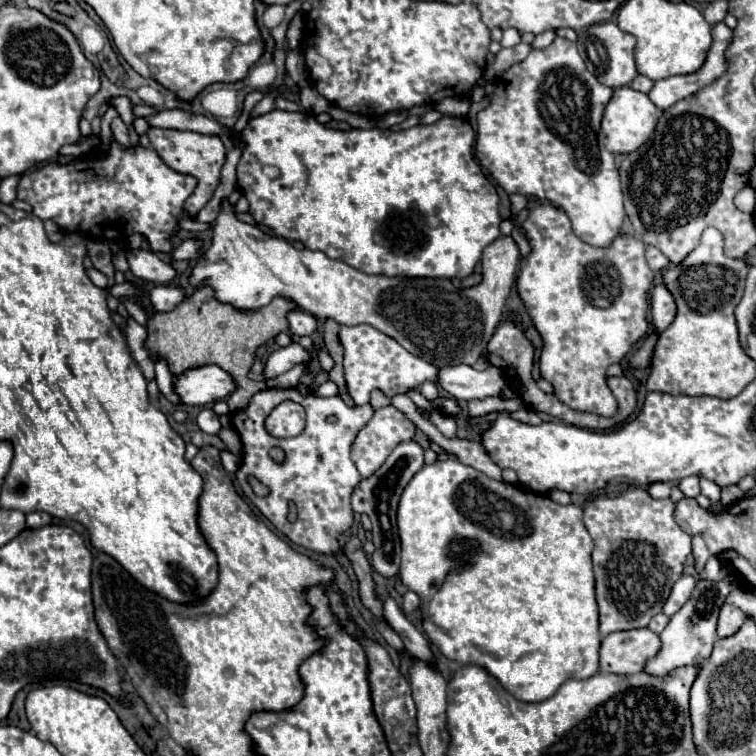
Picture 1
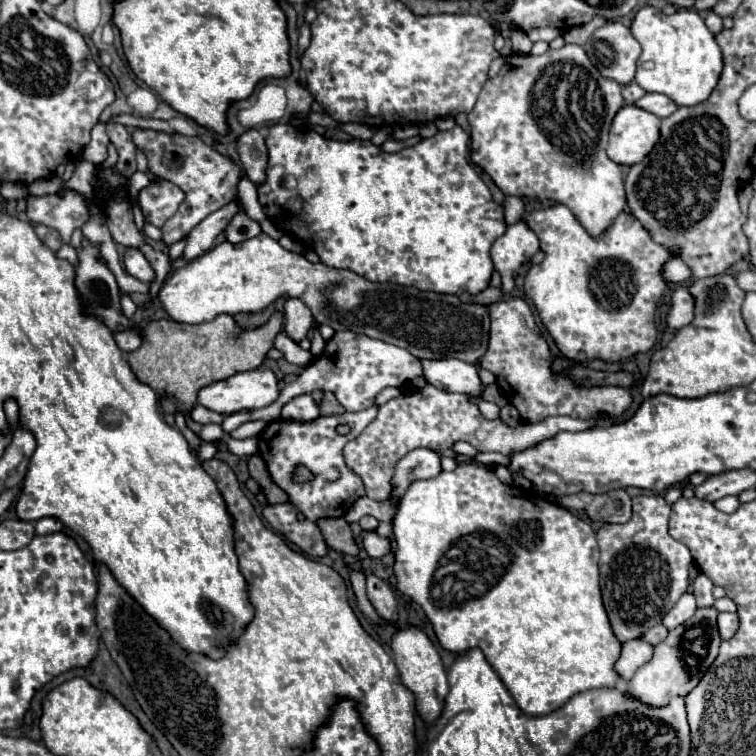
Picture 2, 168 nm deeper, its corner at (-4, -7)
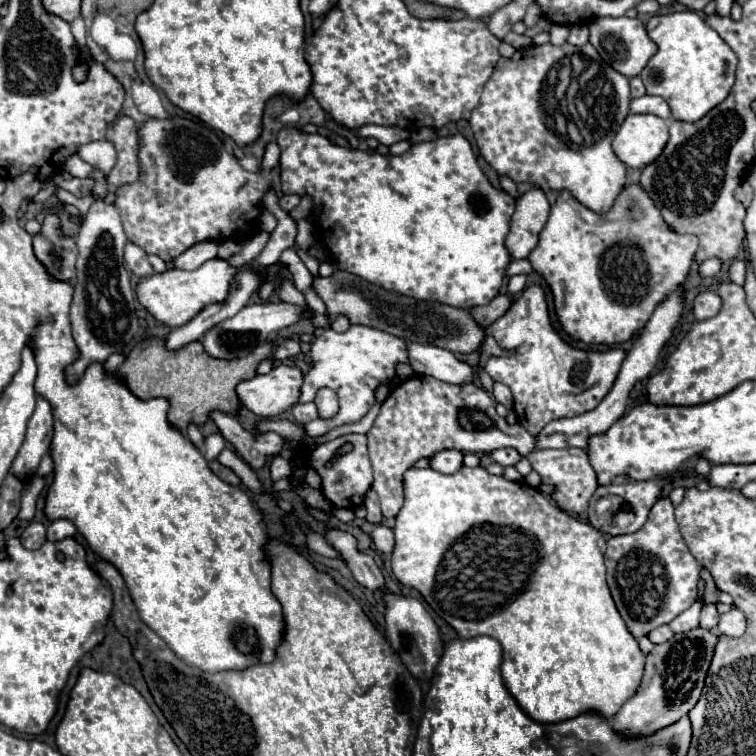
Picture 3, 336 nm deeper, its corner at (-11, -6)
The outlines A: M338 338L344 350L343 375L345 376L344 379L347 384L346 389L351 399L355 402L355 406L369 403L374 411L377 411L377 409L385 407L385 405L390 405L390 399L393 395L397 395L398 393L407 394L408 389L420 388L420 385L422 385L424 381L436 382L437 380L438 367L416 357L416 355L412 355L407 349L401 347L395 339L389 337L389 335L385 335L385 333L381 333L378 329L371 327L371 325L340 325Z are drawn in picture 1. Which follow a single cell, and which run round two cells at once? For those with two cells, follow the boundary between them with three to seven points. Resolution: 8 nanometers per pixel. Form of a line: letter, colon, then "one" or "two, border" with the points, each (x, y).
A: two, border (390, 398), (377, 388), (369, 395), (369, 403)

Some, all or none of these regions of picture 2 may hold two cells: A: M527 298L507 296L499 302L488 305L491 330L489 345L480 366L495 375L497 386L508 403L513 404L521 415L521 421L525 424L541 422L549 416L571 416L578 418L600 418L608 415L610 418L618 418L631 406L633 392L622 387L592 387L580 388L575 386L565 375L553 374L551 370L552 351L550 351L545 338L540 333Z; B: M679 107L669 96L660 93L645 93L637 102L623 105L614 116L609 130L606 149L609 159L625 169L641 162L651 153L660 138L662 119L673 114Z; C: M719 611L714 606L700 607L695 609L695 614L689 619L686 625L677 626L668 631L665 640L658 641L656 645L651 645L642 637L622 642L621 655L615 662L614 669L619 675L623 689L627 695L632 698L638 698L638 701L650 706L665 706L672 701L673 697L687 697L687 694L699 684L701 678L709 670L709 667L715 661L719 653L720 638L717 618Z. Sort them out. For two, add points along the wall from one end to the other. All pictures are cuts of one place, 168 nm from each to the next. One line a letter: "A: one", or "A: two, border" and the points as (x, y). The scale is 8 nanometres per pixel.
A: one
B: two, border (633, 103), (648, 111), (662, 118)
C: two, border (654, 645), (652, 656), (624, 685)

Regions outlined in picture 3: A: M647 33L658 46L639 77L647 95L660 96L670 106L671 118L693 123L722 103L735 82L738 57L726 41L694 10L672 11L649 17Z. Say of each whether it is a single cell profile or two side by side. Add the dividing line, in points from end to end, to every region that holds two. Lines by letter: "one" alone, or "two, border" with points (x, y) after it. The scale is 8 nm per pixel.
A: one

